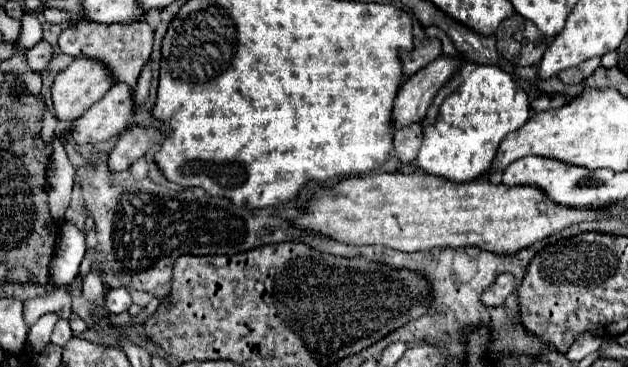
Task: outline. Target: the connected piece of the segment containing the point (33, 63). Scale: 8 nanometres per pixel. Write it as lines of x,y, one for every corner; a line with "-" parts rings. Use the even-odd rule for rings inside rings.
41,40
39,44
35,44
35,46
25,54
27,66
29,66
31,70
35,70
35,72
43,72
45,66
49,64
51,56
53,56
53,48
51,48
45,40

